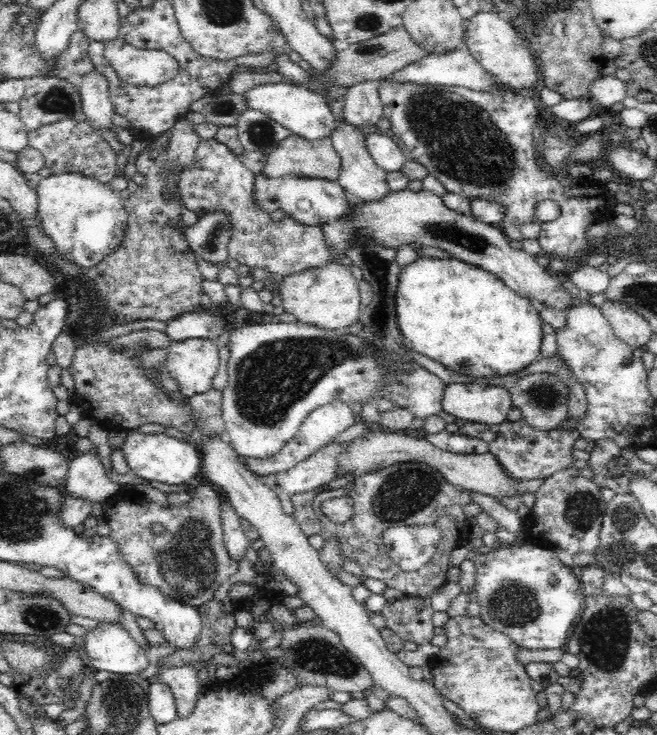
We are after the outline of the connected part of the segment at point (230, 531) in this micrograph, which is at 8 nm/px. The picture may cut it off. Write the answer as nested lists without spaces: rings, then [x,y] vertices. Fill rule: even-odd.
[[[226,497],[221,498],[220,503],[221,530],[224,533],[226,551],[231,558],[240,564],[245,556],[246,550],[251,547],[250,540],[245,536],[241,527],[241,518]]]

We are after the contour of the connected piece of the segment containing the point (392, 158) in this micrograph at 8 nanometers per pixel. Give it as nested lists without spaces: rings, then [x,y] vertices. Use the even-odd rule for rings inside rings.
[[[378,132],[368,134],[366,148],[369,150],[374,162],[388,172],[398,172],[407,161],[398,144],[391,138],[391,133]]]

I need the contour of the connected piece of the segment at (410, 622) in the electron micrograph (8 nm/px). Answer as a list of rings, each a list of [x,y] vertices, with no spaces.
[[[403,596],[399,600],[386,602],[381,614],[386,624],[403,640],[416,644],[430,643],[434,634],[432,614],[435,610],[429,598]]]

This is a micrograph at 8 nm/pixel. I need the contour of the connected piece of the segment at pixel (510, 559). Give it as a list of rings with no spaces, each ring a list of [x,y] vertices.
[[[527,542],[522,546],[499,548],[487,554],[476,554],[475,592],[481,606],[479,616],[489,627],[509,636],[520,649],[548,650],[561,648],[569,639],[570,632],[584,607],[584,594],[577,569],[567,567],[556,557],[554,549],[546,549]]]

